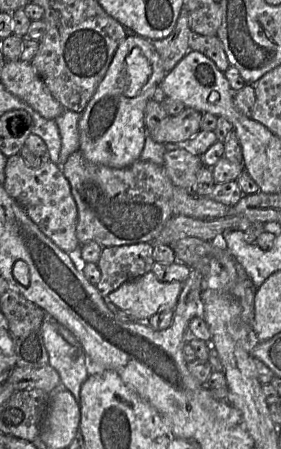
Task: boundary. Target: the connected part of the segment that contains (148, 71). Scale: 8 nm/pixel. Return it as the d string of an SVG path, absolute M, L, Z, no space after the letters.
M128 33L79 119L79 150L88 162L121 169L140 159L147 137L145 107L166 73L151 41Z

